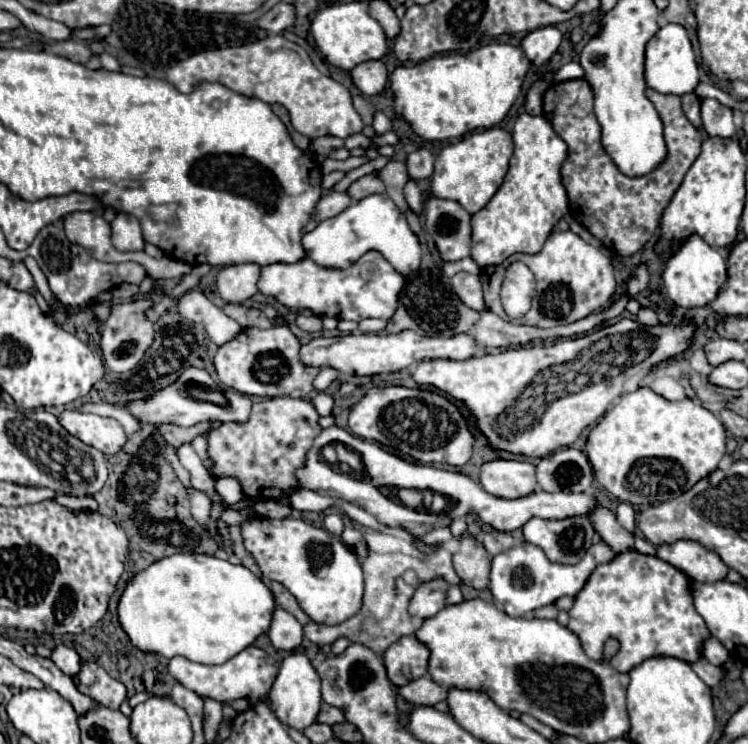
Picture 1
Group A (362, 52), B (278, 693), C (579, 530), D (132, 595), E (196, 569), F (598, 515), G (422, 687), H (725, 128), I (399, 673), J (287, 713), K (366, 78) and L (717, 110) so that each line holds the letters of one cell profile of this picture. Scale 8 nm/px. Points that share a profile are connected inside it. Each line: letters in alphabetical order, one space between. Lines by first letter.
A
B J
C
D E
F
G
H L
I
K

